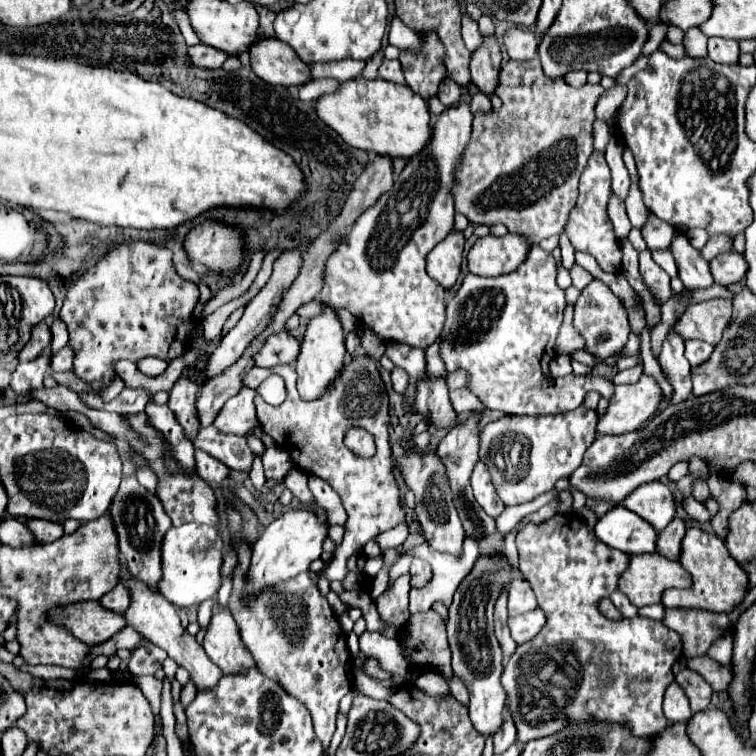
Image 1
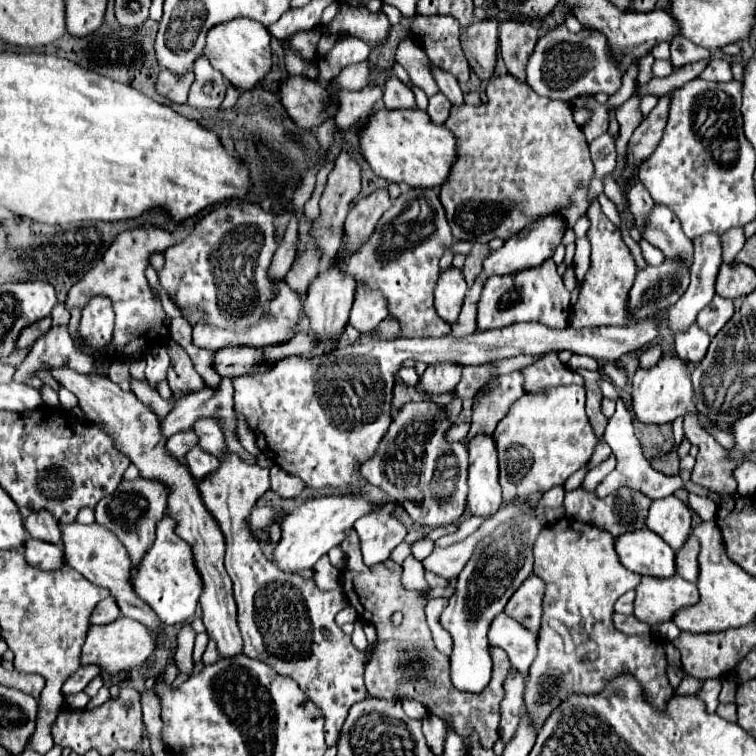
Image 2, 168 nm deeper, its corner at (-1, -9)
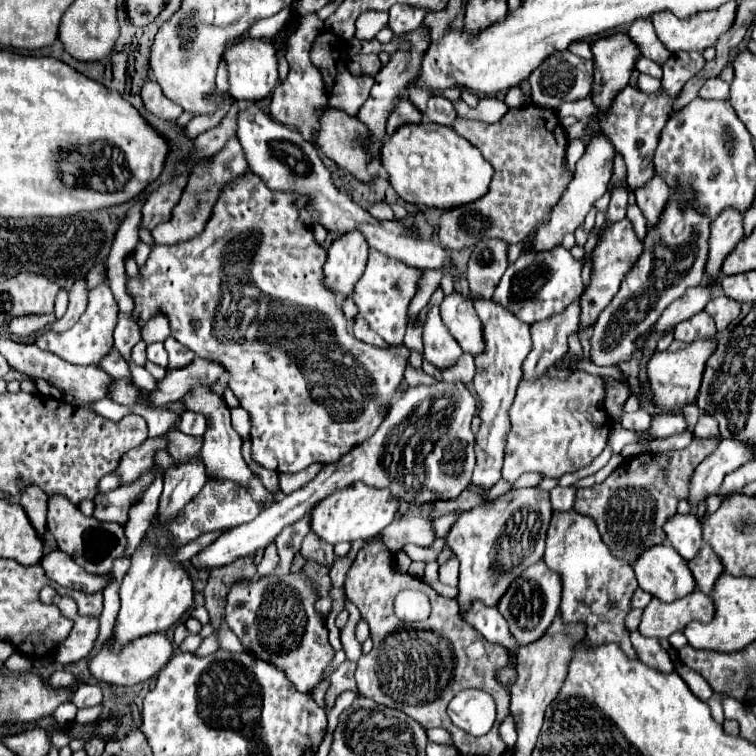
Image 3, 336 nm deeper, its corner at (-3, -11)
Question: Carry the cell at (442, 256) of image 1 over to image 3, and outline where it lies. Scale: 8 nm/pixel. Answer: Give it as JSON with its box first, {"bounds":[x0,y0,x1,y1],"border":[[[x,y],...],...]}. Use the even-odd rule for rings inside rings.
{"bounds":[441,291,483,355],"border":[[[459,291],[445,295],[441,303],[441,319],[465,353],[477,355],[479,351],[483,351],[481,321],[475,313],[473,303],[469,303],[465,295],[461,295]]]}

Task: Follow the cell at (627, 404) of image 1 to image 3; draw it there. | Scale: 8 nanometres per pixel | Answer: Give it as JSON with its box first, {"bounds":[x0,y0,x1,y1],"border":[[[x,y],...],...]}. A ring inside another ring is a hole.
{"bounds":[647,341,715,413],"border":[[[673,341],[671,347],[663,353],[653,353],[653,357],[647,363],[647,379],[653,393],[653,405],[661,413],[679,413],[685,405],[693,405],[695,397],[699,393],[701,375],[705,361],[715,351],[715,341],[695,341],[695,343],[681,343]]]}

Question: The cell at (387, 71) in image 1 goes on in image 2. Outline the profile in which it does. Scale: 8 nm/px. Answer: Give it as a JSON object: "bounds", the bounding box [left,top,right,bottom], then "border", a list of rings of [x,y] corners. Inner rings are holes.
{"bounds":[383,77,415,109],"border":[[[391,77],[391,81],[387,81],[383,89],[383,103],[385,103],[385,109],[413,109],[415,95],[397,77]]]}

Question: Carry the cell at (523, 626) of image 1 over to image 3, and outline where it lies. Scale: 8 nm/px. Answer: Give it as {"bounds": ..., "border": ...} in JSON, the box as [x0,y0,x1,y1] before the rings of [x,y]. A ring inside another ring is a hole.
{"bounds":[463,603,517,653],"border":[[[473,603],[473,607],[463,615],[463,619],[473,625],[489,643],[501,645],[511,653],[517,653],[517,639],[513,639],[505,617],[497,611],[497,607],[485,607],[481,603]]]}

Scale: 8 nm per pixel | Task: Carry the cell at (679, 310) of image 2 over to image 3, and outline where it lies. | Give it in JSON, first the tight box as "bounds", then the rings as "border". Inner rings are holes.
{"bounds":[705,209,743,283],"border":[[[727,209],[711,223],[709,253],[707,253],[707,265],[705,265],[705,283],[717,283],[717,279],[723,277],[721,263],[727,259],[729,251],[733,251],[737,241],[743,237],[741,219],[743,219],[743,215],[739,211]]]}

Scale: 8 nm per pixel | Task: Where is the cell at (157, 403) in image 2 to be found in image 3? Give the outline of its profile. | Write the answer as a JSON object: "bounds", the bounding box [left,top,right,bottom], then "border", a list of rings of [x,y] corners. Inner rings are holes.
{"bounds":[99,349,131,379],"border":[[[113,349],[113,353],[99,363],[113,379],[131,379],[131,371],[127,361]]]}

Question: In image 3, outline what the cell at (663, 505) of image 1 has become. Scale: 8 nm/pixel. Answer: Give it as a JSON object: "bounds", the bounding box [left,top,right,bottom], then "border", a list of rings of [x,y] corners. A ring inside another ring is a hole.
{"bounds":[663,513,703,559],"border":[[[675,513],[671,519],[667,519],[663,529],[665,529],[667,541],[683,559],[693,559],[701,549],[701,543],[703,543],[701,523],[695,515]]]}

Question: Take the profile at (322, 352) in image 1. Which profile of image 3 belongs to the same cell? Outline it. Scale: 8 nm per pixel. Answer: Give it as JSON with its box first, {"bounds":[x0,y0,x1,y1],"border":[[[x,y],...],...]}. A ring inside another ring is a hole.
{"bounds":[325,231,367,299],"border":[[[359,231],[337,237],[327,251],[325,287],[341,295],[341,299],[347,299],[353,293],[359,275],[365,271],[367,251],[367,241]]]}

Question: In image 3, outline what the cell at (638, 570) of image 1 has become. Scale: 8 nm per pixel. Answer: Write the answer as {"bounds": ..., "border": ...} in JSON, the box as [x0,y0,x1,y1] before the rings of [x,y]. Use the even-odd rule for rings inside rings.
{"bounds":[639,591,713,639],"border":[[[693,591],[693,595],[687,595],[677,603],[661,603],[661,599],[653,597],[643,611],[639,633],[645,637],[667,639],[671,633],[683,631],[691,621],[707,623],[713,619],[713,611],[711,599],[701,591]]]}

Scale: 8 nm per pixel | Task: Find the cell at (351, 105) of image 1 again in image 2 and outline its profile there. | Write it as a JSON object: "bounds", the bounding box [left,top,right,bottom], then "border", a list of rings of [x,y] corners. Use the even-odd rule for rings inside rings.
{"bounds":[359,109,457,189],"border":[[[379,109],[371,115],[371,121],[367,121],[367,129],[363,129],[363,141],[359,141],[361,149],[363,149],[363,157],[365,161],[371,165],[371,169],[387,179],[389,183],[405,183],[411,189],[435,189],[441,187],[449,173],[453,163],[457,161],[457,139],[455,135],[445,127],[445,125],[437,125],[431,121],[431,117],[421,111],[421,109],[395,109],[395,111],[385,111]]]}

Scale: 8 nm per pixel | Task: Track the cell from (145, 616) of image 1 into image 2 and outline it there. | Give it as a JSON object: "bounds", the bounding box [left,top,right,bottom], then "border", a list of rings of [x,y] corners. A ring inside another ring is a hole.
{"bounds":[61,521,161,637],"border":[[[73,521],[73,523],[61,525],[61,537],[63,537],[63,545],[65,545],[67,565],[73,567],[77,573],[81,573],[93,585],[107,589],[113,595],[113,599],[117,601],[117,605],[125,617],[147,625],[147,629],[151,629],[151,633],[155,633],[155,637],[157,637],[157,631],[161,629],[161,625],[159,625],[159,621],[155,621],[155,613],[151,613],[151,609],[147,609],[147,605],[143,605],[143,601],[139,601],[139,597],[135,597],[135,593],[131,593],[131,585],[127,585],[127,569],[131,567],[131,559],[127,555],[127,549],[123,547],[123,543],[115,537],[115,533],[105,529],[99,523],[83,525],[79,521]]]}

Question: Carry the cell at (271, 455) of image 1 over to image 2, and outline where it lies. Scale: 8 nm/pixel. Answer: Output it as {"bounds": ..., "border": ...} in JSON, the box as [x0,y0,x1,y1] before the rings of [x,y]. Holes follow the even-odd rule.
{"bounds":[197,449,367,747],"border":[[[227,449],[227,453],[225,453],[223,457],[219,457],[219,467],[217,467],[213,473],[209,473],[207,477],[203,477],[201,481],[197,481],[197,487],[199,487],[199,493],[201,493],[201,497],[203,497],[203,503],[205,503],[207,509],[213,513],[213,517],[219,521],[219,527],[221,527],[221,531],[223,531],[223,535],[225,535],[225,545],[227,545],[227,549],[225,549],[225,569],[227,569],[227,573],[229,573],[231,581],[233,581],[233,597],[235,597],[235,603],[237,603],[237,625],[239,625],[241,637],[243,637],[243,653],[245,653],[247,657],[253,657],[253,659],[259,659],[259,661],[271,665],[277,673],[289,675],[289,677],[293,677],[293,679],[299,683],[299,687],[303,689],[303,693],[307,693],[307,695],[311,697],[311,701],[315,701],[315,705],[319,705],[319,709],[325,713],[325,739],[327,739],[327,745],[333,747],[333,745],[337,743],[339,729],[341,729],[341,725],[343,725],[343,721],[345,721],[345,717],[347,717],[347,709],[349,709],[353,703],[357,703],[357,701],[361,701],[361,699],[367,697],[367,689],[365,689],[365,683],[363,683],[363,671],[365,671],[367,651],[359,651],[359,649],[351,643],[351,637],[345,635],[345,633],[335,625],[335,621],[333,621],[333,617],[347,605],[347,599],[343,597],[343,589],[321,591],[321,589],[315,585],[313,579],[301,577],[301,575],[295,575],[295,573],[285,573],[285,571],[281,571],[275,563],[271,563],[271,561],[261,553],[261,547],[259,547],[259,543],[253,539],[253,535],[251,535],[251,531],[249,531],[245,519],[247,519],[251,507],[255,505],[255,501],[269,489],[269,469],[261,469],[261,467],[257,467],[257,465],[251,465],[251,463],[243,461],[241,455],[237,455],[237,453],[233,453],[233,451]]]}

